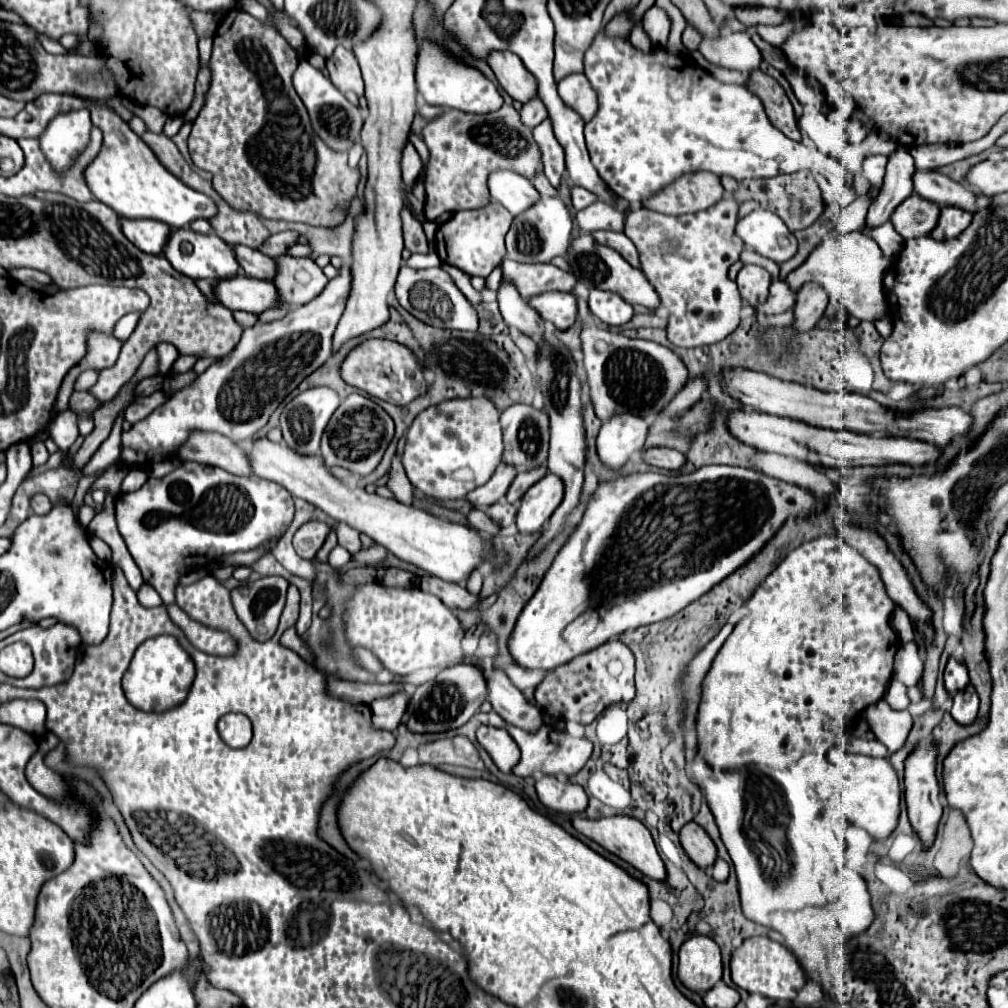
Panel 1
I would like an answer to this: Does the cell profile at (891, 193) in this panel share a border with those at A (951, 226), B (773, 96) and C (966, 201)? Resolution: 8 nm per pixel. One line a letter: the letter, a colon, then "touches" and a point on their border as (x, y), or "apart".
A: apart
B: apart
C: touches (911, 181)

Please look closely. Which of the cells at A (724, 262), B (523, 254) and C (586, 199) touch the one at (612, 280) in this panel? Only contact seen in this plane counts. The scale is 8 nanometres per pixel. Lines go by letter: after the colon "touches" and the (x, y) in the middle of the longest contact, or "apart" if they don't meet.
A: touches (649, 283)
B: touches (568, 246)
C: apart

